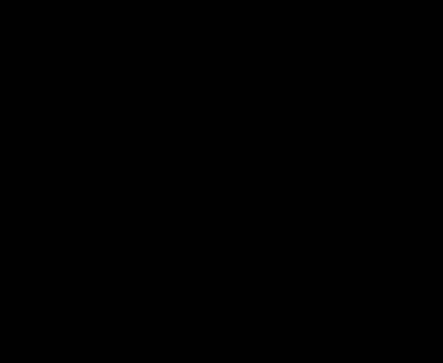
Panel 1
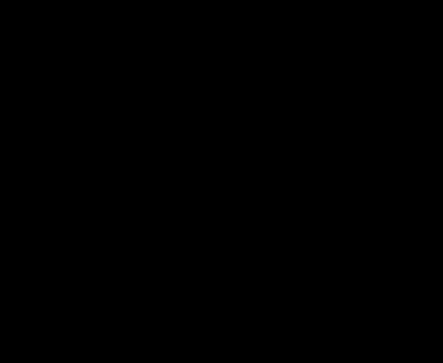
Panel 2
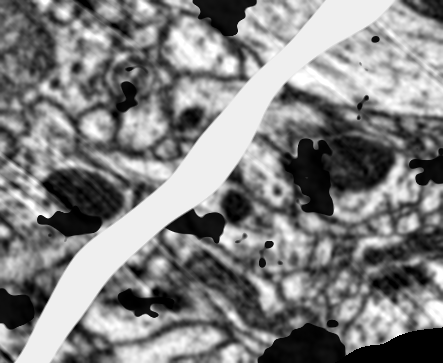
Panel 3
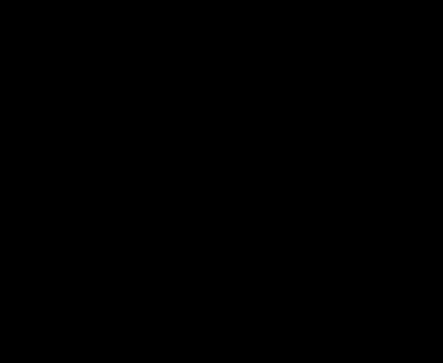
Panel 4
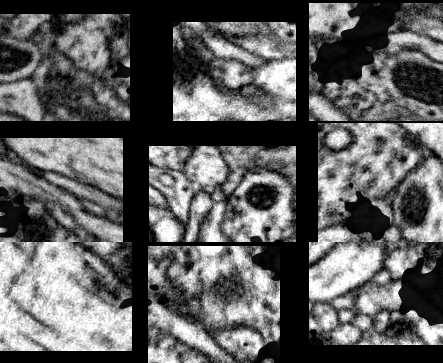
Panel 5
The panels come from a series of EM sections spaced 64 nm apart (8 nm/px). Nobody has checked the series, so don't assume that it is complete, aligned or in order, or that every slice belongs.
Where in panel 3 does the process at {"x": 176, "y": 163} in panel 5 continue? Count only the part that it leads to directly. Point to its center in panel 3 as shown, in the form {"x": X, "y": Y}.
{"x": 97, "y": 130}

